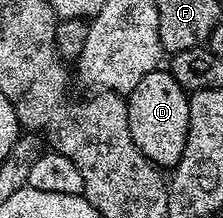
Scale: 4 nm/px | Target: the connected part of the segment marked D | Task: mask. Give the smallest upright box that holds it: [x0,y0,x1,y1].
[127,70,190,170]

